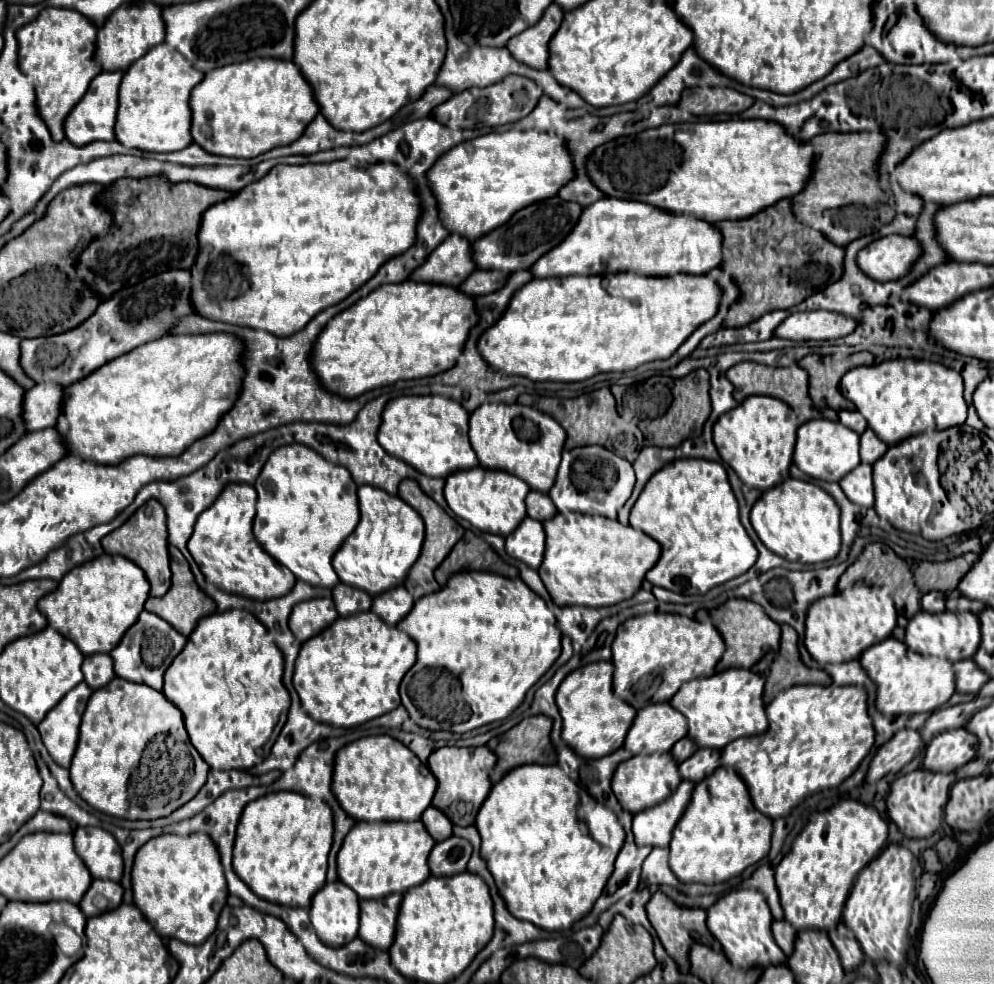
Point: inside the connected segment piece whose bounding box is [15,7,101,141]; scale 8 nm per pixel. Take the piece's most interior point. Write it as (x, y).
(54, 50)

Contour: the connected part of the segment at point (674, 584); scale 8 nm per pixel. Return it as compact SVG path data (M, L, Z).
M679 459L665 465L645 485L631 509L631 527L647 533L661 545L661 557L647 573L647 581L681 595L705 595L715 585L747 573L757 561L757 549L739 521L739 505L721 463L705 459Z

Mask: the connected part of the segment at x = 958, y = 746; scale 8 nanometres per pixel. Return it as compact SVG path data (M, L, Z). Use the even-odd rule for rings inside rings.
M951 729L933 737L931 743L923 749L921 769L953 773L971 759L975 759L975 741L971 741L971 733L965 729Z

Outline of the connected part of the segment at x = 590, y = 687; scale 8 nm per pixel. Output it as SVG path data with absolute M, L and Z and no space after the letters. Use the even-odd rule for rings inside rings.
M611 661L589 663L569 673L559 685L555 701L563 717L561 739L585 759L599 759L617 751L635 717L635 709L611 693Z

